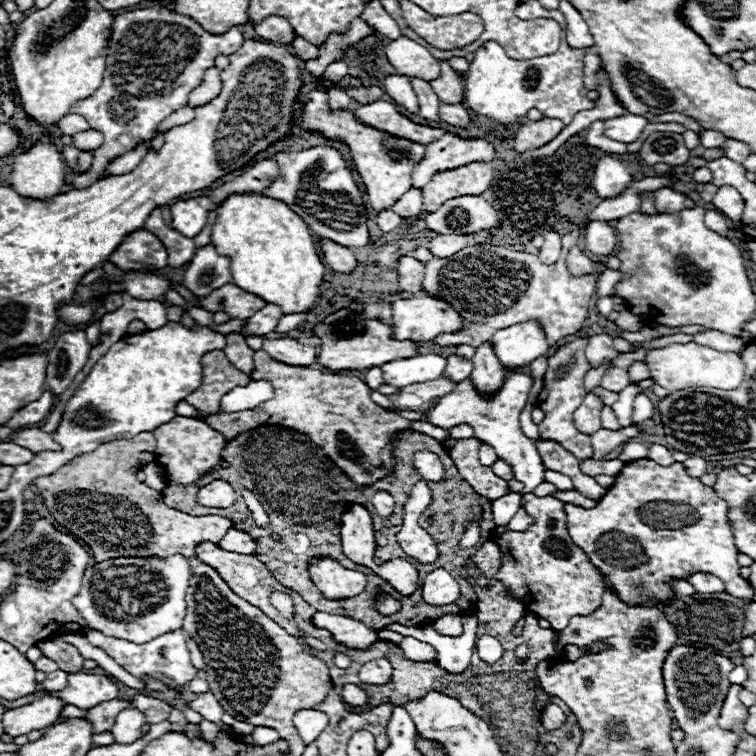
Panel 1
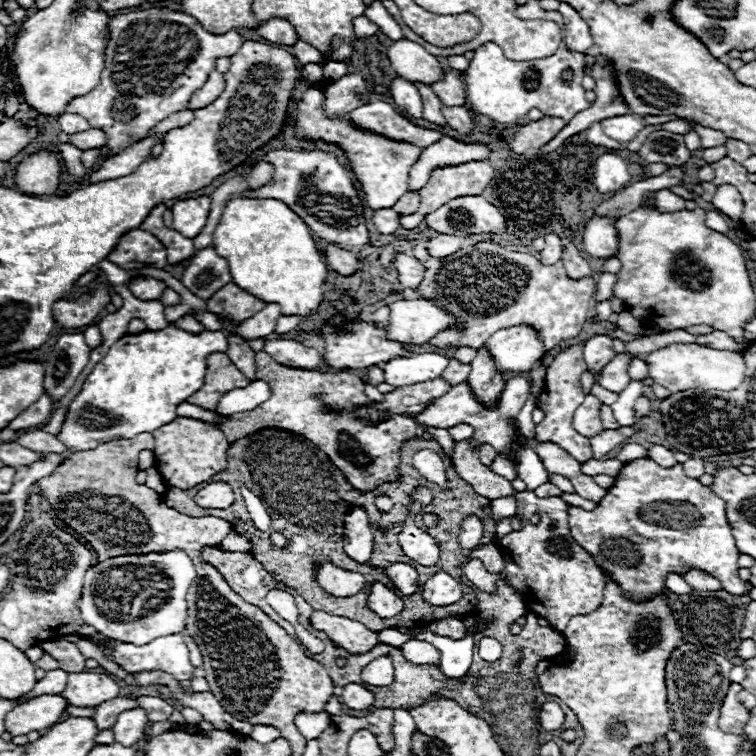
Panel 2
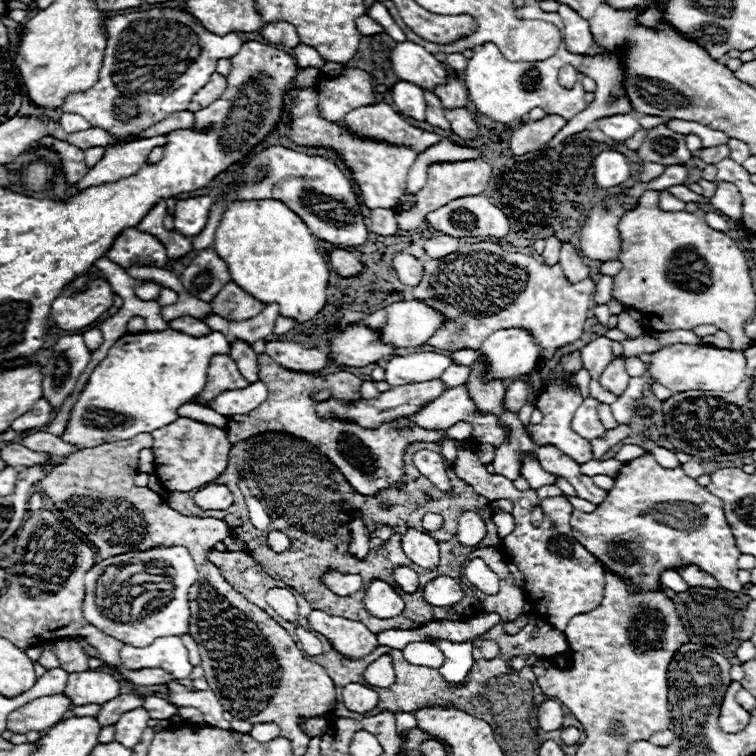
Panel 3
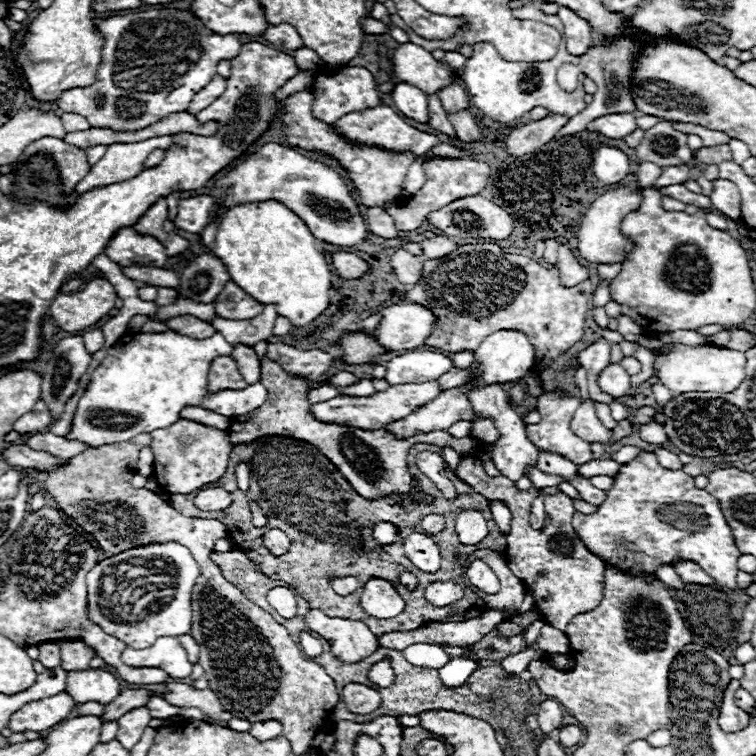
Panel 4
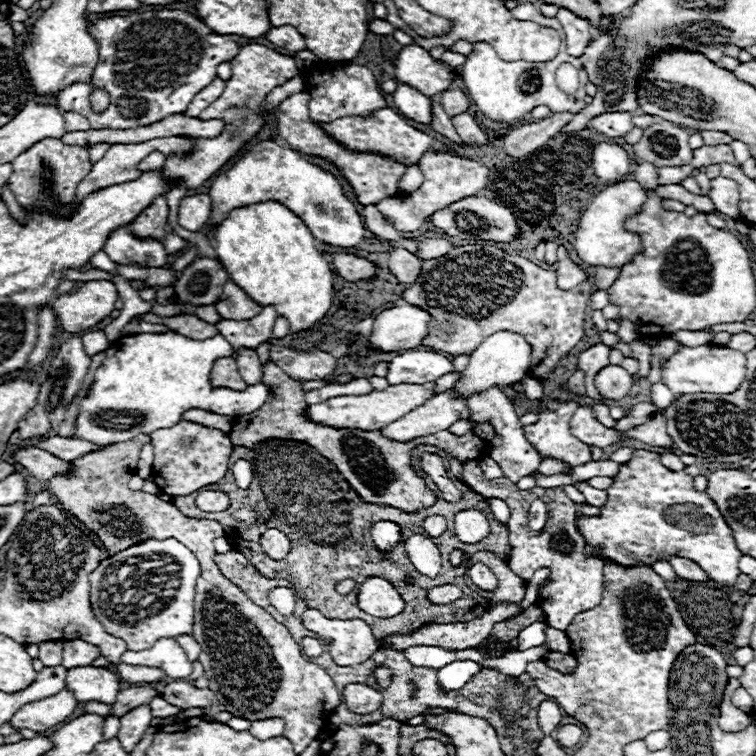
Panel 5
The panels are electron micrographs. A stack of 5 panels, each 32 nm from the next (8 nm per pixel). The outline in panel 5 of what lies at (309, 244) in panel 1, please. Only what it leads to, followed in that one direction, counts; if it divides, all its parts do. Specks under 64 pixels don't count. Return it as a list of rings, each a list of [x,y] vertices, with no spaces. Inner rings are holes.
[[[258,202],[234,208],[228,212],[226,220],[220,222],[216,230],[216,254],[222,260],[230,280],[236,282],[254,302],[264,306],[274,306],[278,316],[284,316],[290,322],[290,330],[306,330],[318,322],[328,308],[332,306],[332,268],[314,246],[314,236],[308,226],[280,202]]]

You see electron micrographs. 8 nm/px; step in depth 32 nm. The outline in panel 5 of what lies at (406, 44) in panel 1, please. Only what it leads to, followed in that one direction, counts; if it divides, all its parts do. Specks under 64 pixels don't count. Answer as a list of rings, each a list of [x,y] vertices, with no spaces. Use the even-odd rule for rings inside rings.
[[[410,44],[396,56],[396,78],[398,82],[418,88],[426,96],[434,96],[452,84],[454,74],[444,62],[434,60],[428,50]]]

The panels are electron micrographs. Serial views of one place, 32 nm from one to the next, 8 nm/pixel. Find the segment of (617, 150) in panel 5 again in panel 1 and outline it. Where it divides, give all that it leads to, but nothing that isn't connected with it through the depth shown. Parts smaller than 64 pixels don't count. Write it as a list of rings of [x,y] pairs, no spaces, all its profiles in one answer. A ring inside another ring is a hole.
[[[604,156],[598,160],[594,170],[594,190],[598,198],[616,198],[630,186],[630,182],[632,176],[620,158]]]

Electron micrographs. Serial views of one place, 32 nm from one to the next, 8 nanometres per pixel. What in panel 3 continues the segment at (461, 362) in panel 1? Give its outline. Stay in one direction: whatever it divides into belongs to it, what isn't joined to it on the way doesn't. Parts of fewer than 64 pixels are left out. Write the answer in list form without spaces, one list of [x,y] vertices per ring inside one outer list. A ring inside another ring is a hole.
[[[452,360],[452,364],[444,370],[444,374],[442,374],[442,380],[444,380],[444,384],[448,386],[448,388],[452,388],[452,386],[456,386],[456,384],[464,384],[466,380],[468,380],[468,374],[470,374],[470,368],[468,366],[458,366],[454,360]]]

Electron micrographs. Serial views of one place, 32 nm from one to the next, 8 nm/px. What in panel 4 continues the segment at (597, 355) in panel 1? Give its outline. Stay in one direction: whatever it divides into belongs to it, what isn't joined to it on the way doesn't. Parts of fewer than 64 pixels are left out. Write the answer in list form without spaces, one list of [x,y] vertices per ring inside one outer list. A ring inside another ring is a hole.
[[[600,338],[594,344],[590,344],[588,348],[584,348],[580,352],[580,364],[588,372],[588,392],[590,392],[590,398],[596,400],[596,402],[604,402],[604,404],[614,402],[614,398],[604,394],[598,388],[598,382],[596,382],[598,374],[610,364],[610,342]]]

